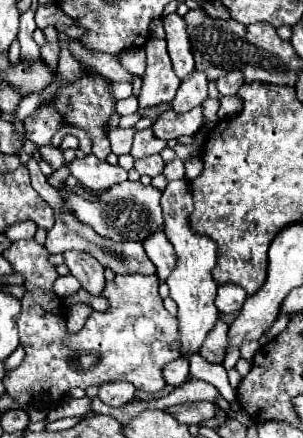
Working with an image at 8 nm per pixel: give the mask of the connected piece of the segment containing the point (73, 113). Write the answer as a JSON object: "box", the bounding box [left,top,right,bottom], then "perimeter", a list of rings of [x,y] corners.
{"box":[54,70,116,160],"perimeter":[[[86,70],[86,76],[70,86],[66,86],[64,90],[60,90],[54,98],[56,102],[56,108],[58,112],[64,116],[64,120],[76,128],[82,128],[82,130],[88,130],[88,134],[92,136],[92,154],[98,158],[98,160],[106,160],[106,156],[112,152],[110,150],[110,142],[108,138],[104,136],[104,130],[102,126],[108,122],[110,114],[114,112],[114,106],[116,106],[116,100],[112,98],[110,94],[110,82],[106,78],[102,78],[100,74],[92,72],[92,70]]]}

